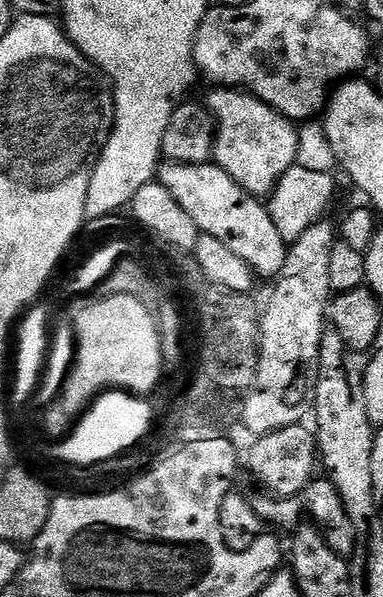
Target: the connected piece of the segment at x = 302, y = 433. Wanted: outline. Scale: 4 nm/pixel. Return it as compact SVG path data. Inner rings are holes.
M304 422L296 423L283 429L275 429L266 435L258 435L252 440L253 448L249 451L249 471L262 483L264 490L274 497L291 499L300 496L301 492L313 482L319 467L317 454L317 436L312 426L305 427Z

